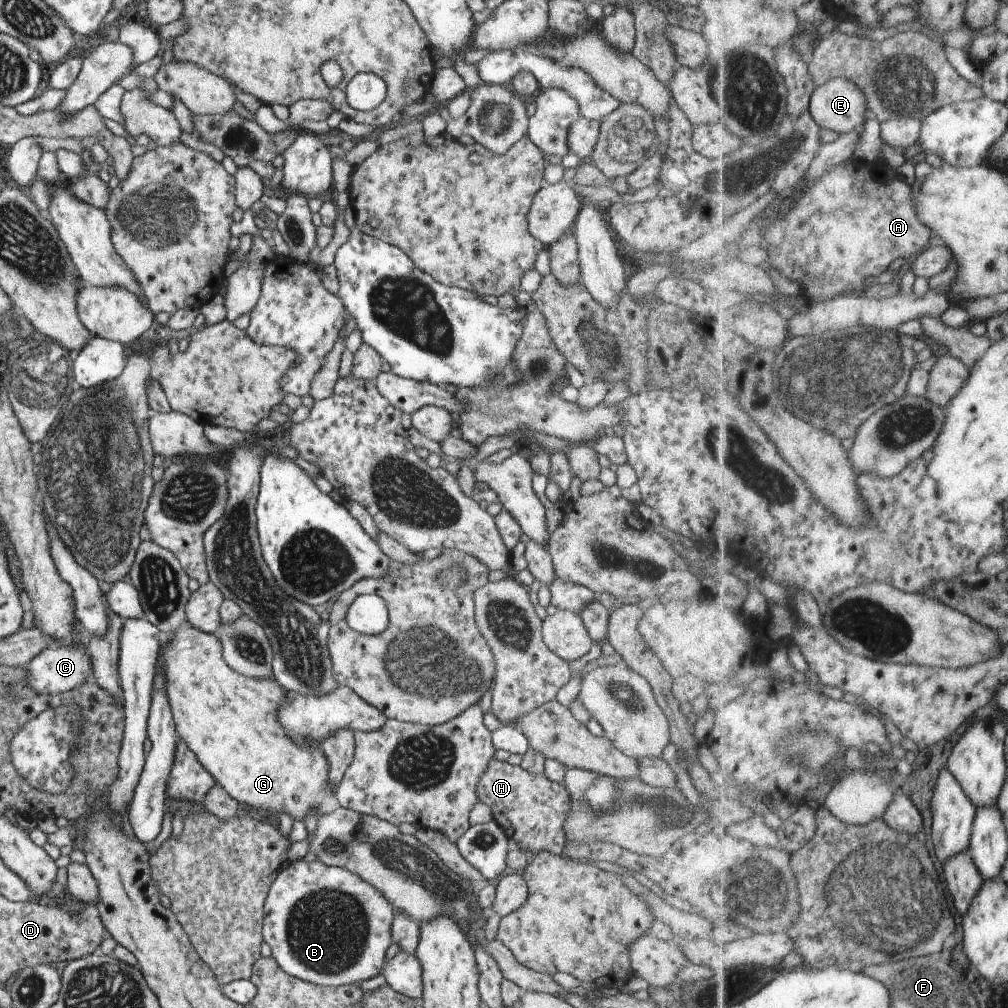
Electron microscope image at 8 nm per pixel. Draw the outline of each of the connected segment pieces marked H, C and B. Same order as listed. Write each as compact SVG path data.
M491 758L485 766L477 786L477 800L491 810L492 818L501 827L513 847L522 850L529 858L545 850L561 855L565 842L565 818L571 811L570 796L562 784L551 782L545 774L529 774L520 765Z
M55 644L43 650L25 666L27 686L37 694L58 694L81 686L91 680L91 660L85 652L85 646L80 644Z
M296 859L286 862L277 873L275 880L271 881L265 902L263 903L263 920L261 925L262 941L268 944L271 950L271 957L278 964L279 968L295 978L307 981L319 986L343 986L351 983L360 983L372 976L377 976L382 971L385 962L385 952L391 942L390 924L394 917L395 908L377 892L373 886L363 882L359 876L347 872L344 868L331 866L319 862L318 859L305 862L305 859Z

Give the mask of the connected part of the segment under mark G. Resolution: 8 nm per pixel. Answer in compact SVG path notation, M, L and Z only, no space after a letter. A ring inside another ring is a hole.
M188 625L174 631L169 644L157 653L156 664L163 672L165 694L169 700L176 736L233 800L241 806L265 809L269 814L283 812L291 820L299 822L303 822L307 812L313 812L316 817L322 815L318 810L322 800L334 794L331 784L327 782L327 760L315 744L293 744L277 722L275 712L288 695L287 691L269 678L243 676L231 670L221 656L221 642L216 636Z

